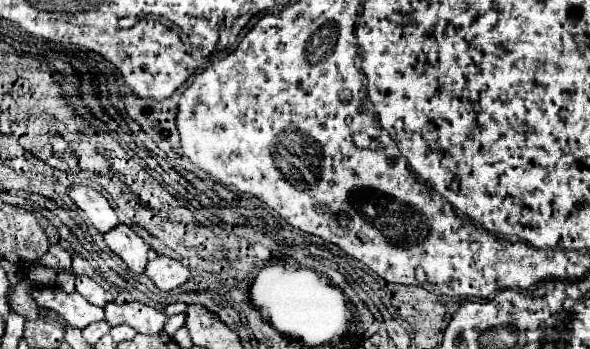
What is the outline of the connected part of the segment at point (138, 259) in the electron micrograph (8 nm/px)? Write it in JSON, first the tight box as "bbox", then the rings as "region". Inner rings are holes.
{"bbox":[104,225,148,273],"region":[[[118,225],[116,229],[104,235],[106,245],[128,265],[134,273],[144,273],[148,263],[148,243],[140,235],[136,235],[128,225]]]}

